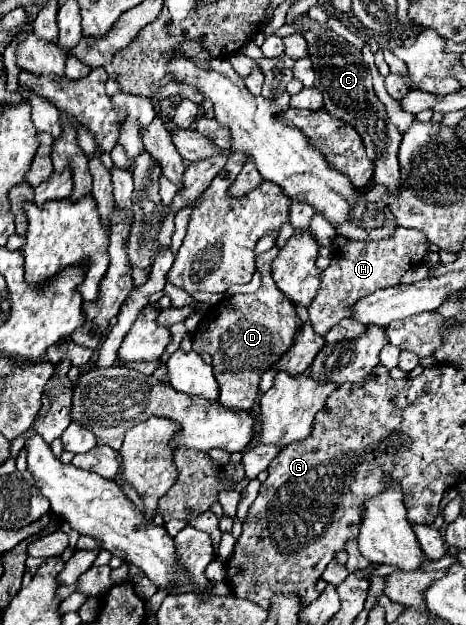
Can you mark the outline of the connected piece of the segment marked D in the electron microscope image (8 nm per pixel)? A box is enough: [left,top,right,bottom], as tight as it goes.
[193,247,301,411]

